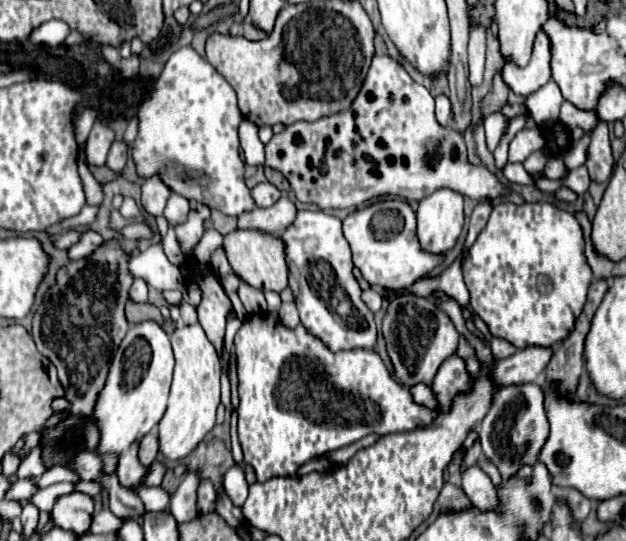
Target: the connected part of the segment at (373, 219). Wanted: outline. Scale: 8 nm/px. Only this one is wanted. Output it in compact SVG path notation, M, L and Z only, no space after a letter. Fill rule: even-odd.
M382 200L362 210L356 210L344 220L344 236L352 248L354 264L368 284L378 284L390 290L406 288L414 280L432 272L444 254L426 252L416 238L416 214L406 200Z

